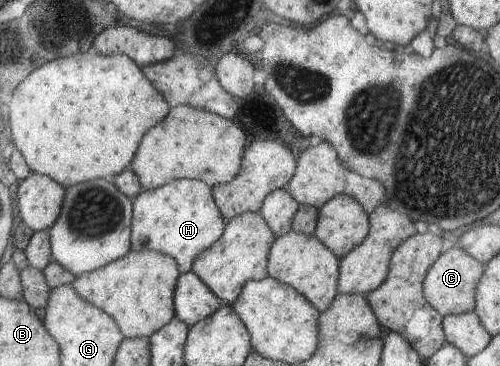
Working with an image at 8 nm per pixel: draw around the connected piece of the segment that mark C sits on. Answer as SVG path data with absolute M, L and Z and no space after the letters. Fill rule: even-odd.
M457 244L441 253L423 281L423 296L427 304L439 315L459 315L474 312L474 298L484 265L467 255Z

